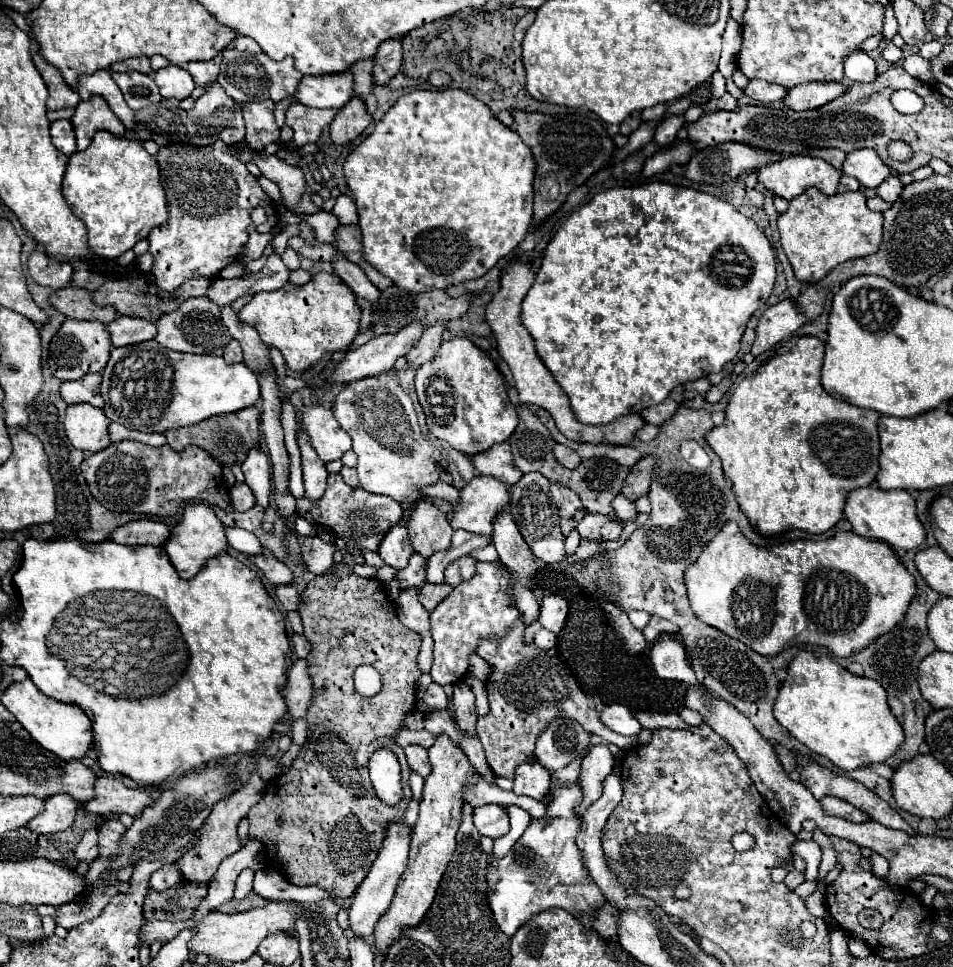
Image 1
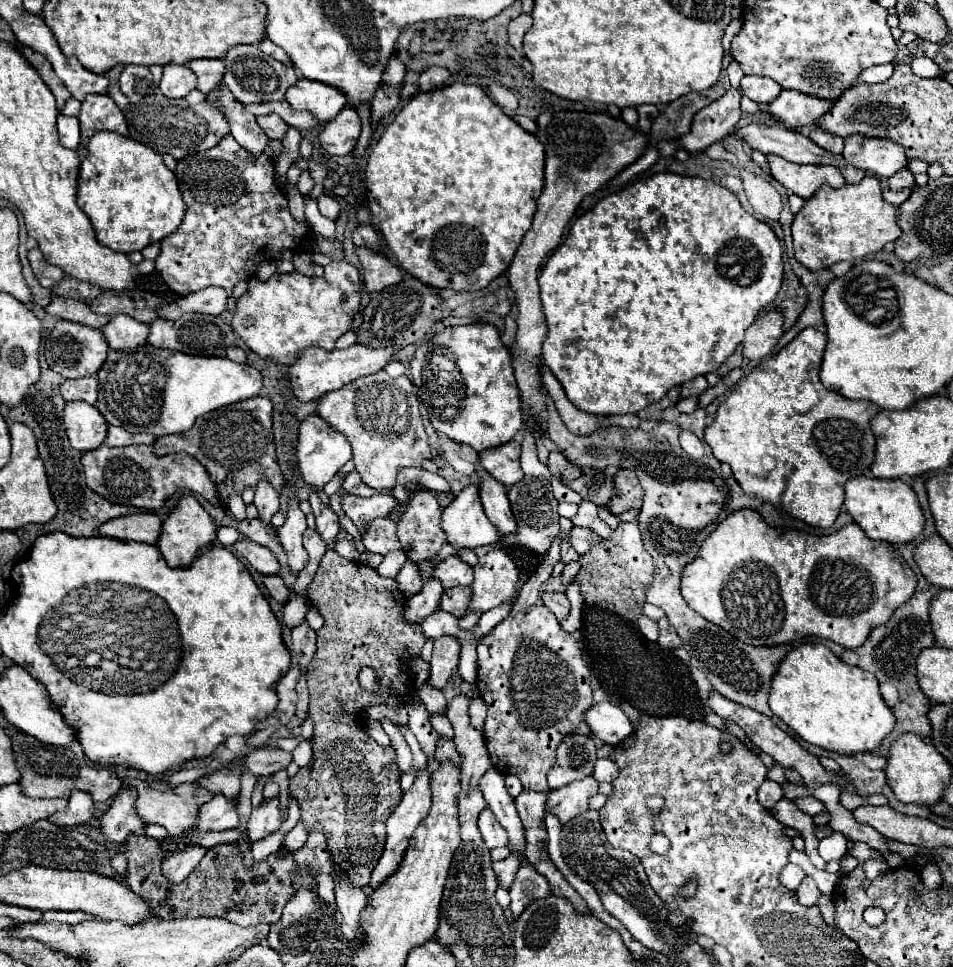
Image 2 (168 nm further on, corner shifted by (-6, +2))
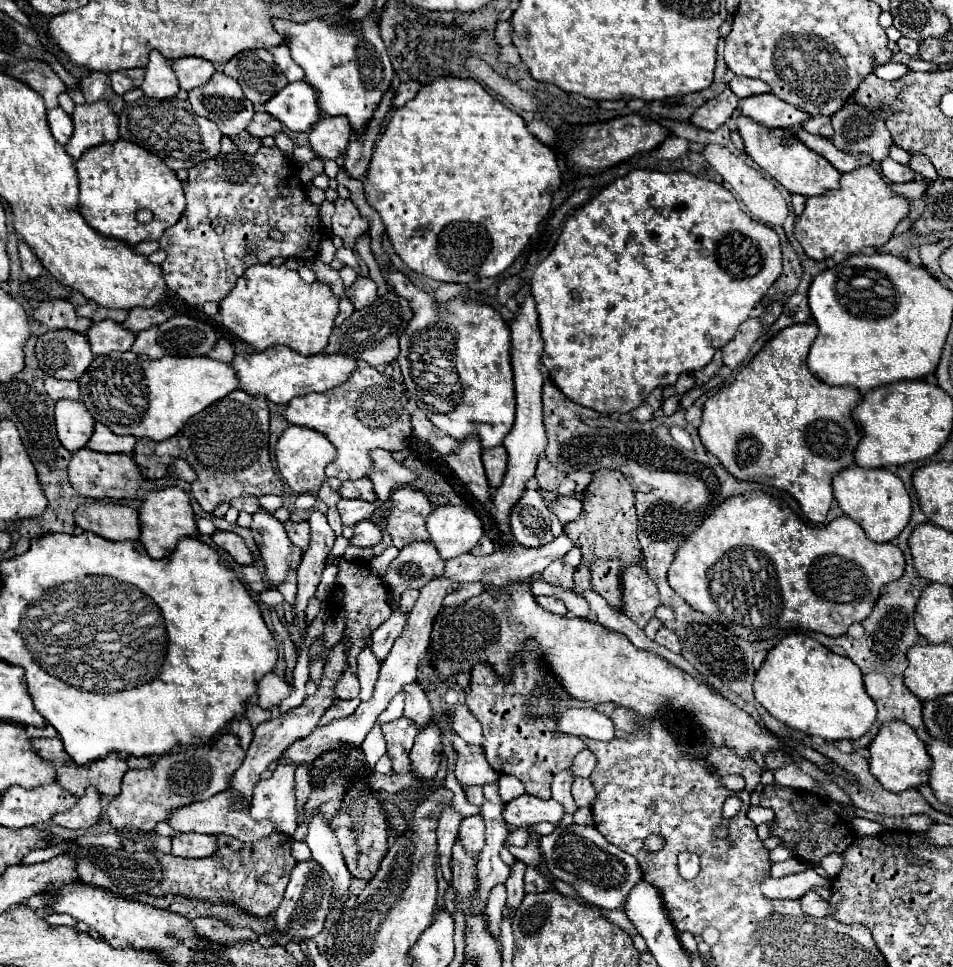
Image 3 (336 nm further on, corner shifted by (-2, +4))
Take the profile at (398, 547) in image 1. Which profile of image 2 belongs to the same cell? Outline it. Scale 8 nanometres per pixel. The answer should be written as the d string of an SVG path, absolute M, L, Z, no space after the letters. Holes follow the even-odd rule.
M376 518L368 524L368 530L362 534L362 544L368 552L388 554L390 550L398 550L400 542L396 538L396 522L390 518Z

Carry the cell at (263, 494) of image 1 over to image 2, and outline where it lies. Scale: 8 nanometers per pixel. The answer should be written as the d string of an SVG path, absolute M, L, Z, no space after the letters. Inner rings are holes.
M258 482L256 486L256 498L254 498L254 506L258 508L258 518L270 526L272 516L278 512L280 508L280 500L276 490L272 490L272 486L268 482Z

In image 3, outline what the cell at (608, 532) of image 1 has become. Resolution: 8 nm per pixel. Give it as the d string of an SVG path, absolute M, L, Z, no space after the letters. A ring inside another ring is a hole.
M558 498L556 506L554 506L554 512L556 512L556 516L562 524L568 524L568 522L572 522L580 516L582 502L576 500L576 498Z

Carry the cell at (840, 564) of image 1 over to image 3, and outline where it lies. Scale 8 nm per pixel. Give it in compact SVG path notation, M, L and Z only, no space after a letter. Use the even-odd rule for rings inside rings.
M744 492L740 496L732 496L728 500L724 500L706 520L700 528L696 528L690 538L688 544L682 544L682 548L676 552L676 558L668 570L668 584L676 590L676 594L680 594L694 610L706 614L708 618L716 620L718 624L722 624L724 628L728 628L728 632L732 632L738 638L746 638L750 642L754 640L768 640L774 638L778 632L788 632L788 630L812 630L812 632L822 632L826 636L842 636L846 634L848 626L854 622L862 622L870 616L878 596L882 594L882 590L888 586L888 582L896 582L900 576L904 574L904 556L898 550L896 544L878 544L872 542L866 532L860 528L860 524L856 524L852 518L848 516L840 516L836 520L832 520L826 526L808 526L806 522L802 522L782 500L766 494L766 492Z

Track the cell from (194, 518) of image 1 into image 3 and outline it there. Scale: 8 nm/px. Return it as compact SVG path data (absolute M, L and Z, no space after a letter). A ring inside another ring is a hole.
M170 486L170 488L156 490L156 492L148 492L146 498L144 498L144 504L140 506L138 512L140 512L140 528L142 528L140 542L144 544L148 556L152 556L156 560L162 560L172 550L176 550L176 544L180 542L180 538L198 534L196 516L194 516L194 510L190 506L190 498L178 486Z

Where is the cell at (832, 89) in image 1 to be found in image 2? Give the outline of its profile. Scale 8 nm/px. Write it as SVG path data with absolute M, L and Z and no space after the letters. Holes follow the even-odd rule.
M782 90L780 98L768 102L768 112L790 130L798 130L814 124L820 116L824 116L830 110L830 106L832 102L808 98L806 94L794 90Z

